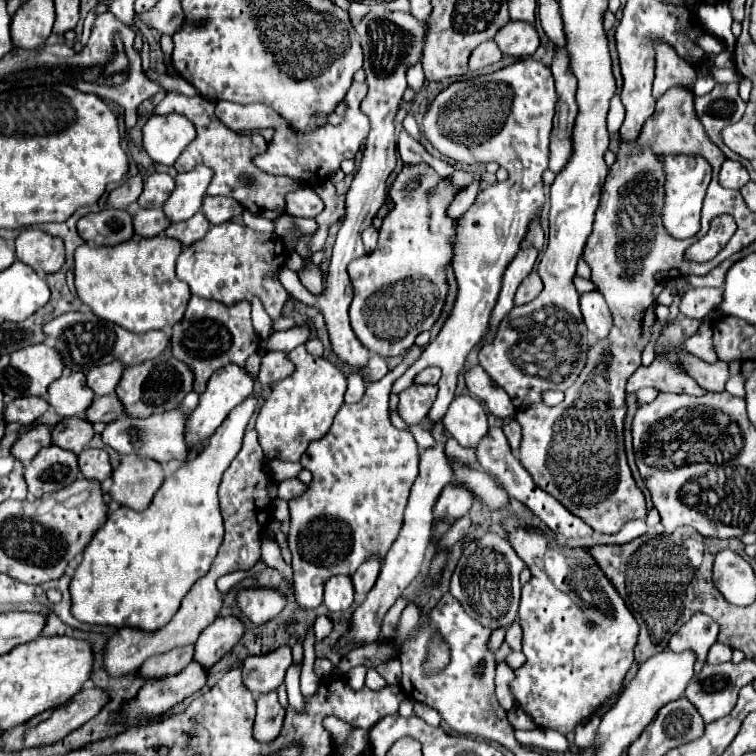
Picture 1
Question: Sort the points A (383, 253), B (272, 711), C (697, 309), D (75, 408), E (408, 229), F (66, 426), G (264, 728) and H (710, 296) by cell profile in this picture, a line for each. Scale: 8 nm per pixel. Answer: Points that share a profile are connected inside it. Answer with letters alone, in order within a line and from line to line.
A E
B G
C H
D
F

